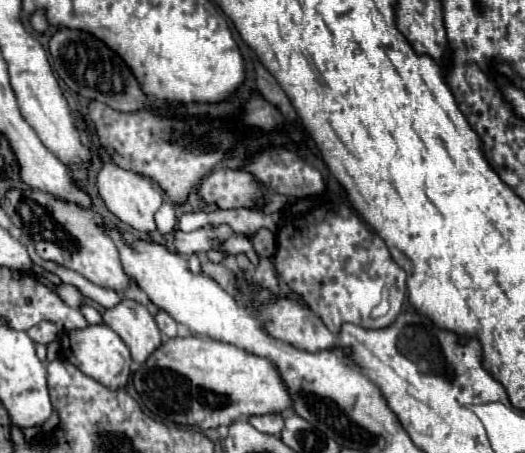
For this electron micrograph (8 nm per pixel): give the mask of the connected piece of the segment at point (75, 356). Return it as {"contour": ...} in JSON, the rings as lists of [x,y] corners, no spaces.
{"contour":[[[106,324],[88,326],[88,328],[82,328],[80,332],[66,332],[66,334],[62,334],[60,348],[62,348],[62,354],[64,354],[64,358],[68,362],[72,362],[86,376],[94,378],[96,382],[100,382],[102,386],[106,386],[110,390],[126,388],[126,384],[128,384],[128,380],[132,376],[132,368],[130,368],[132,356],[128,352],[128,346]]]}

